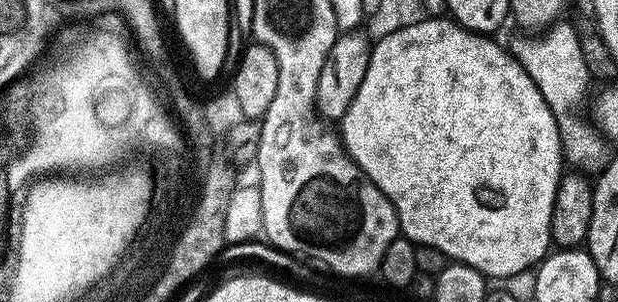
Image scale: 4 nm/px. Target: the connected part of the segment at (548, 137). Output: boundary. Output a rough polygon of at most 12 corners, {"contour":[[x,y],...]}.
{"contour":[[494,37],[378,39],[342,115],[402,237],[538,267],[557,120]]}

